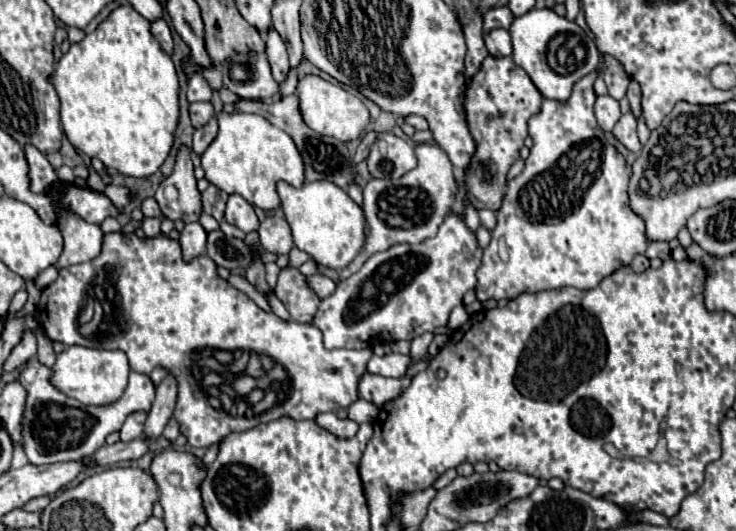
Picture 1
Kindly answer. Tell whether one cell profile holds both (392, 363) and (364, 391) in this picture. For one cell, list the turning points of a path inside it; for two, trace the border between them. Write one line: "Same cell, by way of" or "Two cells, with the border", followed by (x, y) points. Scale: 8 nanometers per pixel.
Two cells, with the border (366, 371), (374, 375), (386, 376), (389, 378), (402, 378), (408, 372), (408, 369), (412, 367), (412, 365)

